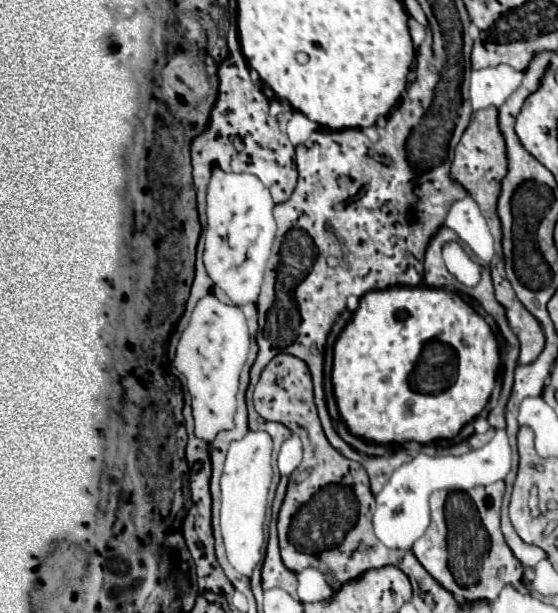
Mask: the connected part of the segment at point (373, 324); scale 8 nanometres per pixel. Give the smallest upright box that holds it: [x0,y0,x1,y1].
[331,287,499,445]

